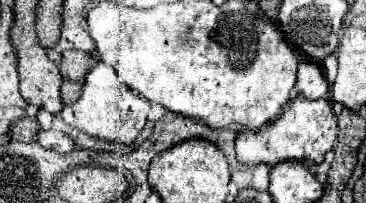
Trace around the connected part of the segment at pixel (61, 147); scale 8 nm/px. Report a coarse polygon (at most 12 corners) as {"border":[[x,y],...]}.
{"border":[[40,130],[40,146],[72,152],[74,140],[56,130]]}

